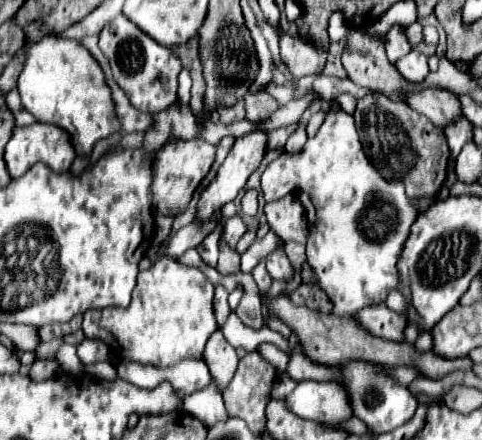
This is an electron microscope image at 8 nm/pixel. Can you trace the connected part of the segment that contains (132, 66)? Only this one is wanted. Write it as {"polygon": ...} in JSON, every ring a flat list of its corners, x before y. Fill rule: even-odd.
{"polygon":[[117,16,109,24,105,24,99,48,111,64,115,82,127,92,131,104,143,112,159,112,177,100,177,76,181,72,179,58,161,44,155,44,151,36,143,34,143,30,135,28,127,16]]}

